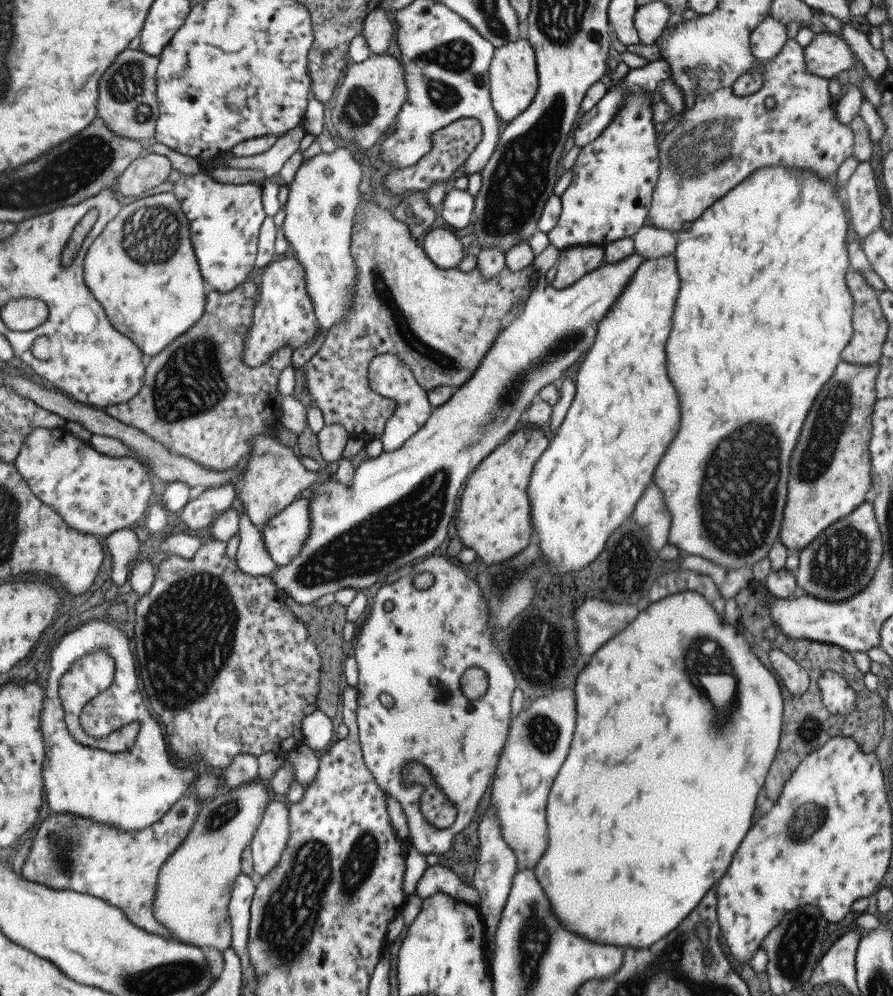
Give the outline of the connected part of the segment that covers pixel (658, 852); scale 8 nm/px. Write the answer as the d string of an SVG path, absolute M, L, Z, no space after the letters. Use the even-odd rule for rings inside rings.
M690 590L672 593L658 601L654 600L646 609L636 615L632 624L625 626L622 632L618 632L618 636L608 640L592 656L592 662L580 672L578 684L574 690L578 698L576 700L578 722L576 722L574 740L572 740L568 758L558 771L548 796L546 810L548 848L544 850L544 856L538 860L538 864L533 867L536 879L540 881L546 897L552 902L550 907L556 908L554 912L558 914L558 918L568 928L572 928L572 932L580 932L580 936L590 941L608 943L608 945L636 947L636 949L650 947L650 944L658 942L660 938L672 932L678 924L682 924L684 918L698 906L704 895L716 886L726 874L742 839L752 828L756 799L762 787L765 786L768 770L772 766L772 760L774 760L774 754L776 754L776 748L782 736L782 718L784 718L785 710L784 697L782 697L784 690L766 659L757 656L744 635L739 632L739 628L728 625L722 615L716 612L716 609L702 594ZM686 666L691 671L700 673L698 676L702 684L700 688L690 684L686 676Z

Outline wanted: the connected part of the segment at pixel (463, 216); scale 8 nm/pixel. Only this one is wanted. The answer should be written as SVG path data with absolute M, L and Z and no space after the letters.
M454 188L446 194L442 206L442 218L454 227L454 229L464 229L473 222L475 210L475 197L467 190Z

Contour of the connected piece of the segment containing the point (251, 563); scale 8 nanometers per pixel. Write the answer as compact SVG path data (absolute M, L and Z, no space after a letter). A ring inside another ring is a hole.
M237 504L236 507L240 514L238 532L240 542L235 556L236 564L240 571L248 575L268 575L272 570L279 568L279 565L272 560L268 549L266 549L261 526L252 523L250 517L246 515L244 505Z

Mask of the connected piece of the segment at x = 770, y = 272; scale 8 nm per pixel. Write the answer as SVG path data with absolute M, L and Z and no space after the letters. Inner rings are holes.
M775 166L762 169L756 169L755 172L748 176L740 185L737 185L731 192L728 192L723 198L720 198L715 204L712 204L700 218L696 219L692 223L692 228L687 232L681 231L678 233L680 239L678 240L674 257L676 257L676 267L678 267L678 277L680 277L680 292L678 292L678 299L676 300L674 316L672 316L672 328L670 330L670 336L666 340L666 369L668 369L668 377L670 381L674 383L676 391L678 391L678 397L680 397L680 428L674 436L675 440L671 441L670 447L664 452L664 456L660 458L656 470L654 470L653 480L664 495L664 503L672 515L672 524L670 524L670 530L668 534L668 543L674 544L681 554L688 554L694 556L702 556L710 561L714 561L716 565L720 564L724 567L732 567L739 569L740 567L751 567L754 563L762 559L766 559L769 556L770 549L773 547L774 540L778 538L783 514L786 504L786 488L788 488L788 464L790 464L790 454L792 454L792 448L796 446L796 438L800 434L800 428L804 424L804 418L816 398L816 394L822 390L822 386L826 384L826 381L830 379L838 363L841 361L841 355L843 354L844 347L850 342L854 329L852 328L852 316L854 313L854 300L848 285L846 285L846 276L851 270L850 262L848 261L848 248L846 247L848 242L848 211L846 210L846 202L840 200L839 190L834 184L834 177L819 178L815 172L811 172L810 169L799 168L787 168L786 166Z

